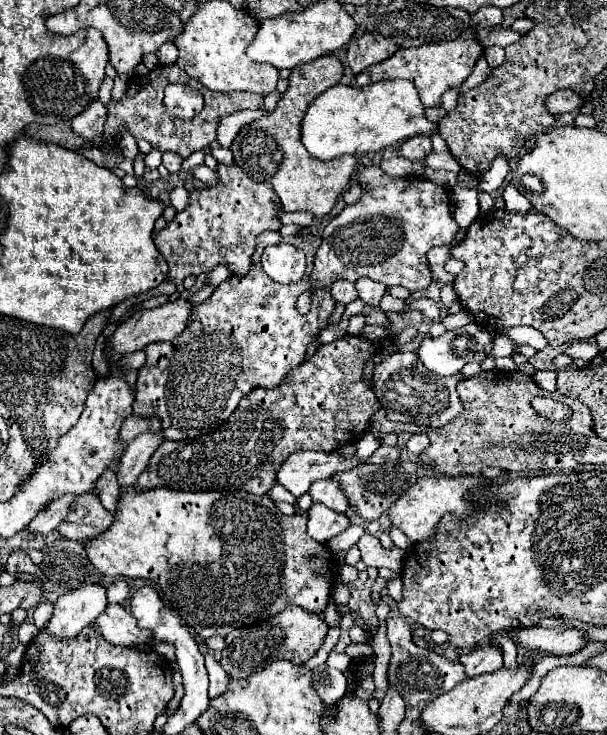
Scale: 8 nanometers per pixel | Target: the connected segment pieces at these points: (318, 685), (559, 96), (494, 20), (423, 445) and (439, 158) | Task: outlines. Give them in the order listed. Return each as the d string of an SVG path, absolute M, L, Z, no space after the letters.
M321 665L313 671L313 687L317 689L323 703L333 705L347 693L347 677L339 669Z
M565 89L565 91L551 93L551 95L547 97L547 111L549 111L551 115L561 115L561 113L575 111L581 103L583 103L583 99L581 99L575 91Z
M481 7L477 13L471 15L471 27L483 29L483 27L495 27L503 19L501 9L497 7Z
M411 435L409 443L407 443L407 451L419 455L419 453L423 453L427 449L427 445L429 445L429 437L427 435Z
M449 151L431 153L425 161L427 161L427 165L429 165L431 169L445 169L445 171L453 171L453 173L459 173L462 169L460 164L455 161L455 157L453 157Z

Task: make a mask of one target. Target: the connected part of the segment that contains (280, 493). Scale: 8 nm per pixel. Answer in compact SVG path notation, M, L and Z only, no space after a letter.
M275 485L269 493L267 493L273 501L287 501L287 503L297 503L295 495L287 493L287 489L283 489L283 485Z

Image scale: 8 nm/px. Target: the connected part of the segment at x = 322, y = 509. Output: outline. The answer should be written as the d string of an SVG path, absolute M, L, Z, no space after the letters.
M313 503L311 509L307 511L307 533L311 535L311 539L319 543L327 543L331 537L347 529L347 525L349 525L347 515L335 513L325 505Z

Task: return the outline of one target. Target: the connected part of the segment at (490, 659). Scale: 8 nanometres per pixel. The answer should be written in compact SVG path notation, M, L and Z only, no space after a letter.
M485 645L483 649L475 649L467 655L461 655L459 661L463 663L467 677L477 677L483 673L497 671L503 665L503 655L497 647Z

